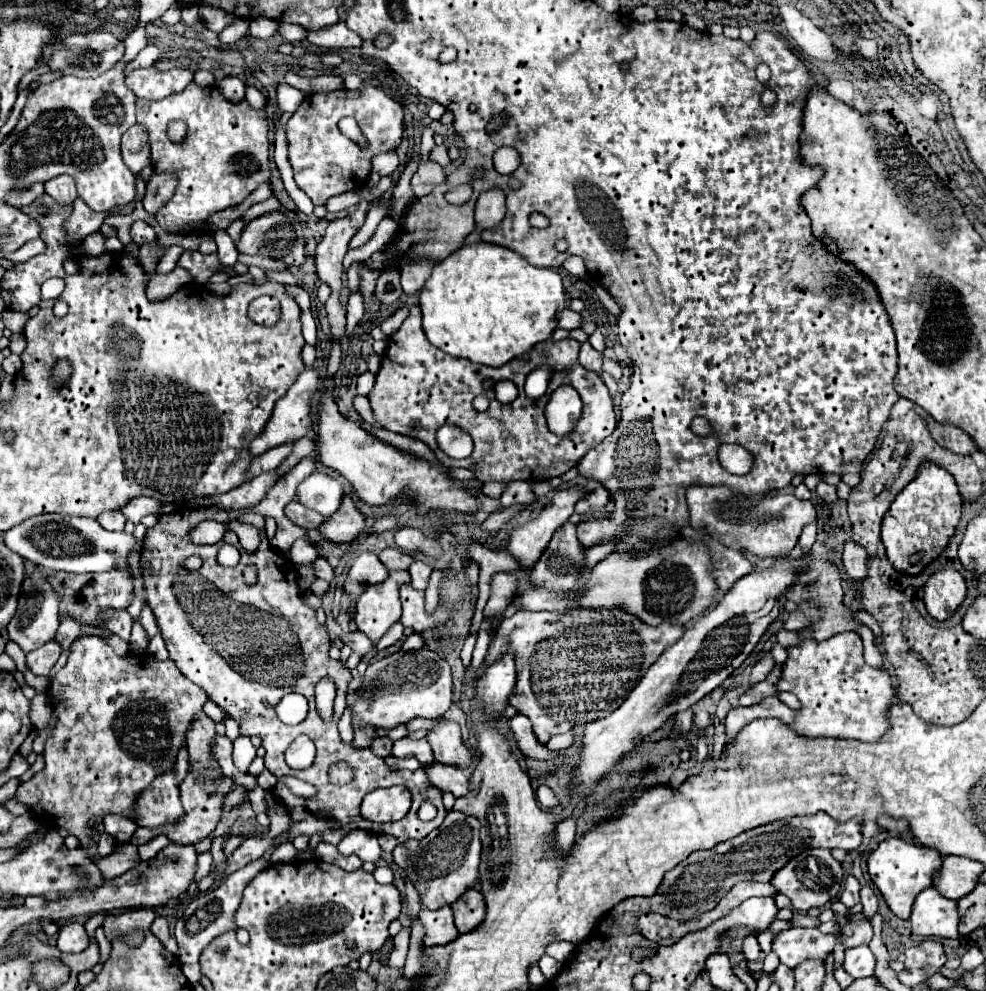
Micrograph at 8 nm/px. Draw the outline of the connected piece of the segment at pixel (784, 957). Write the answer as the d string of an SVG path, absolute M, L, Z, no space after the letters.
M791 927L778 933L772 951L785 966L795 968L809 958L825 962L835 944L835 934L821 934L817 927Z

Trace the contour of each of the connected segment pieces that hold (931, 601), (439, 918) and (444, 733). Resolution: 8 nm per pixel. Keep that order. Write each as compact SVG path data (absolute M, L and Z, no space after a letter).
M951 566L935 572L925 584L925 606L931 618L947 620L965 600L967 584Z
M449 906L443 910L435 910L435 912L421 908L419 920L425 928L425 938L423 938L425 946L443 946L459 936L453 924L453 912Z
M439 718L437 726L427 734L427 742L431 744L435 762L441 762L447 766L459 766L459 768L471 766L473 752L465 748L457 722Z

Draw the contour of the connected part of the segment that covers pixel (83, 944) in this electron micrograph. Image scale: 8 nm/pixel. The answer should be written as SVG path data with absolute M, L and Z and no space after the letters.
M69 922L59 930L57 948L61 952L83 952L87 946L89 946L89 936L83 924Z

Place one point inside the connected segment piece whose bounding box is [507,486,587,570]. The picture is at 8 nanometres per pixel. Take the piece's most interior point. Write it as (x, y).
(527, 542)

